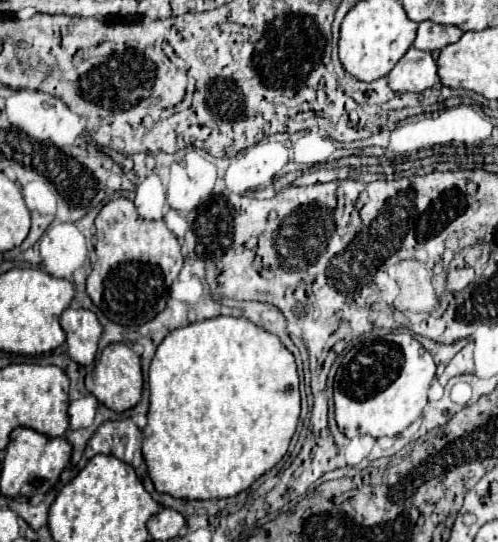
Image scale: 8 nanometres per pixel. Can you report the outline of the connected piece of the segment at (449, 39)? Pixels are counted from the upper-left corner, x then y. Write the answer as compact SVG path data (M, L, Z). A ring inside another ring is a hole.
M422 21L418 25L418 35L414 47L420 51L434 51L444 49L446 45L456 43L462 37L462 31L452 25L438 25L432 21Z

